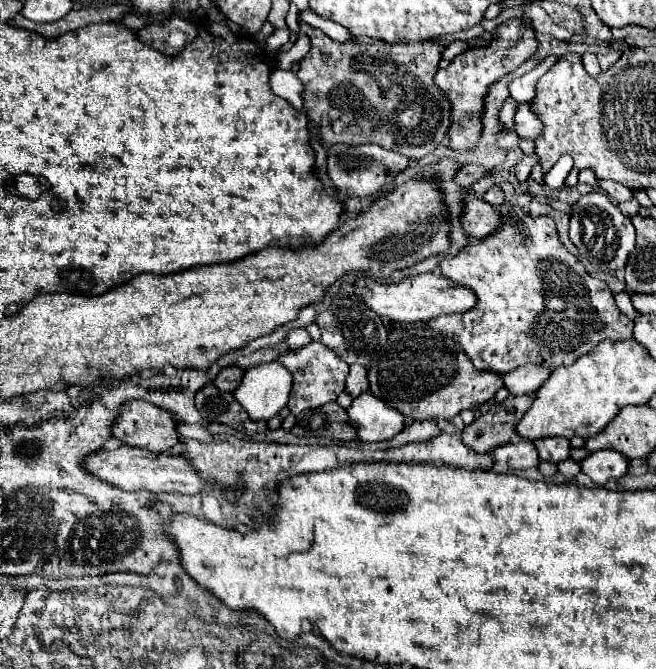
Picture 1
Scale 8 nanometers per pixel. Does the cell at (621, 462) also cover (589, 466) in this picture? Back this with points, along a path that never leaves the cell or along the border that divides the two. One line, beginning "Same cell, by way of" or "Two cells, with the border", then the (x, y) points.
Same cell, by way of (595, 462)

